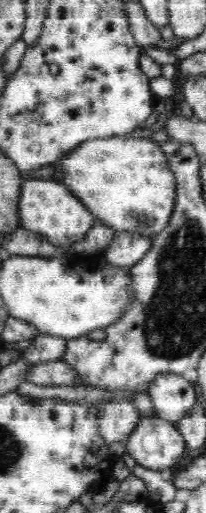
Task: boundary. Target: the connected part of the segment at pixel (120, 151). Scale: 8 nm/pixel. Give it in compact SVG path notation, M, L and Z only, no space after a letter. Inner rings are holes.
M131 135L123 136L123 139L103 138L103 143L87 143L79 155L71 155L67 163L59 163L59 167L52 168L56 173L55 180L71 188L71 192L93 212L99 223L119 232L131 231L150 238L165 229L175 205L175 177L167 162L158 142Z

